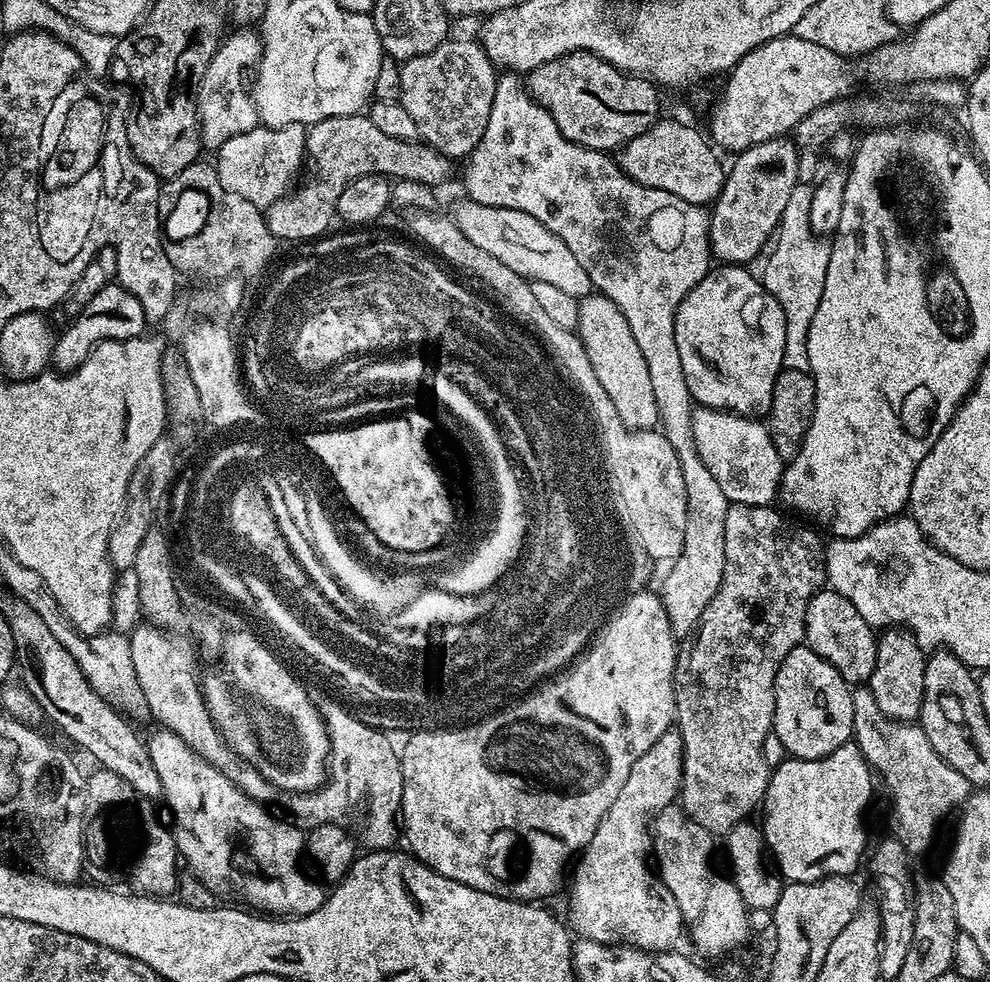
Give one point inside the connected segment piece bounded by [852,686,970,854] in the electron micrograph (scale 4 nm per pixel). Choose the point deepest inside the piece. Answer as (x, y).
(924, 787)

